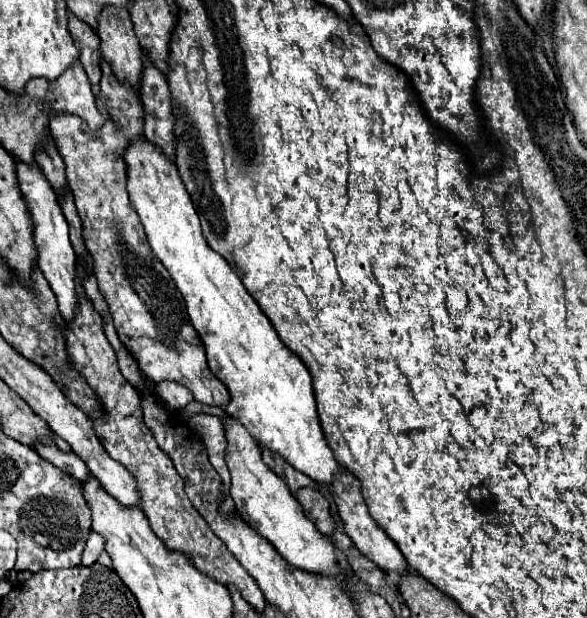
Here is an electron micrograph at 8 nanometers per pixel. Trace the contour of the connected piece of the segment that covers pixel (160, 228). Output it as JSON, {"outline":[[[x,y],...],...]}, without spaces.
{"outline":[[[145,137],[133,141],[125,149],[123,157],[127,165],[127,193],[135,211],[141,217],[147,241],[153,253],[171,273],[179,293],[185,299],[187,315],[205,347],[207,365],[211,367],[211,373],[215,373],[215,377],[219,377],[219,381],[223,381],[223,385],[227,385],[231,393],[231,401],[225,407],[227,413],[231,413],[251,433],[255,441],[263,443],[267,449],[285,457],[295,469],[309,475],[317,483],[331,483],[335,473],[341,471],[341,465],[335,461],[335,455],[323,437],[315,409],[311,375],[307,367],[295,353],[291,353],[281,343],[271,321],[253,301],[253,297],[249,295],[237,273],[231,269],[231,265],[207,245],[201,233],[197,211],[177,173],[175,163],[157,145],[151,145]]]}

